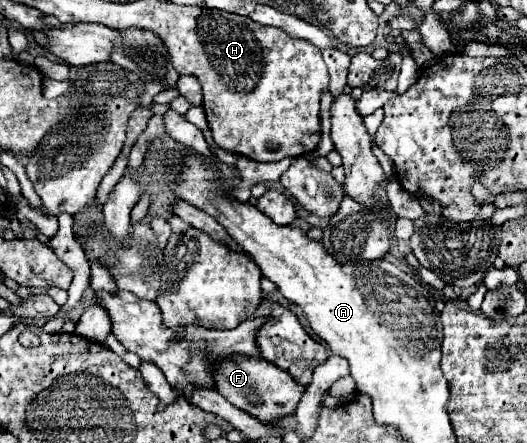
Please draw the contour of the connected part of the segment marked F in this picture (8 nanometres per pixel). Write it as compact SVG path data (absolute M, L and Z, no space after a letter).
M231 356L215 368L215 388L223 394L233 406L249 412L261 422L275 422L283 416L295 412L305 388L297 384L285 370L273 366L265 358L247 358Z

